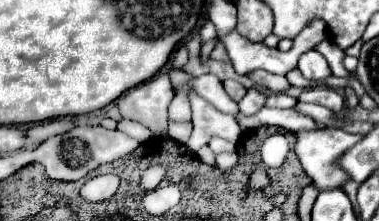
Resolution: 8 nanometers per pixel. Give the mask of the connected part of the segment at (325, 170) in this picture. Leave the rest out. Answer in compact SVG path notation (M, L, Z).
M335 128L299 130L297 158L303 170L321 190L343 186L349 178L347 174L343 174L343 170L335 170L335 158L343 154L343 150L355 145L361 138L363 138L361 134L351 134Z

